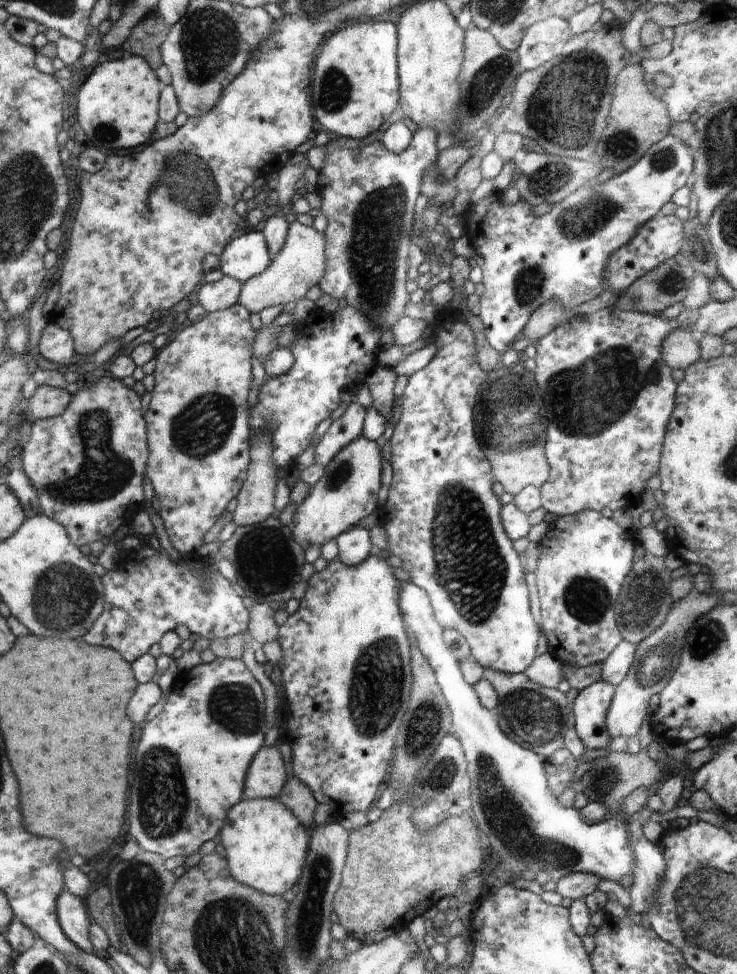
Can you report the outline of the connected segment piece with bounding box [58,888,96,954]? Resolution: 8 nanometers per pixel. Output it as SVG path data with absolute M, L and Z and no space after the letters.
M66 888L58 898L58 914L62 929L70 940L85 952L94 954L96 948L90 939L93 920L86 910L84 898L76 896Z

